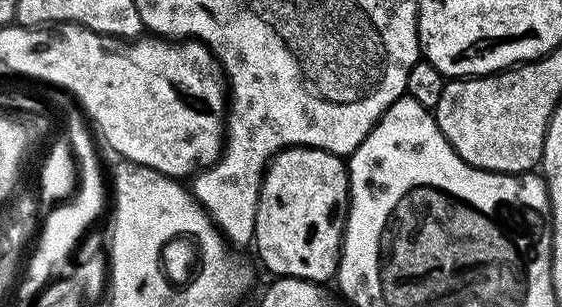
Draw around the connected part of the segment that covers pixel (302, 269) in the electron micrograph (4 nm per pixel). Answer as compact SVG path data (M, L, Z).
M285 148L269 161L269 167L261 179L252 247L257 248L262 266L274 272L274 277L290 276L324 285L325 280L332 281L337 274L348 210L349 169L342 157L322 148Z

